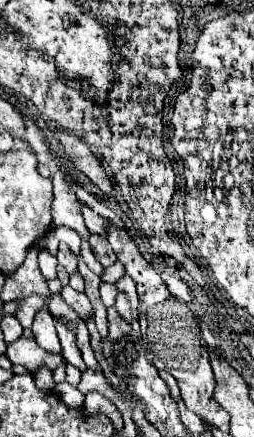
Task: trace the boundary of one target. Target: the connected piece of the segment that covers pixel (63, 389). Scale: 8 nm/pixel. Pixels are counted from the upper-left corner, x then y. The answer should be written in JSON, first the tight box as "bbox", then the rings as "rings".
{"bbox":[54,382,84,406],"rings":[[[68,382],[58,384],[54,390],[62,396],[64,402],[68,402],[68,406],[82,406],[82,404],[84,404],[84,394],[82,394],[78,388],[70,386]]]}

